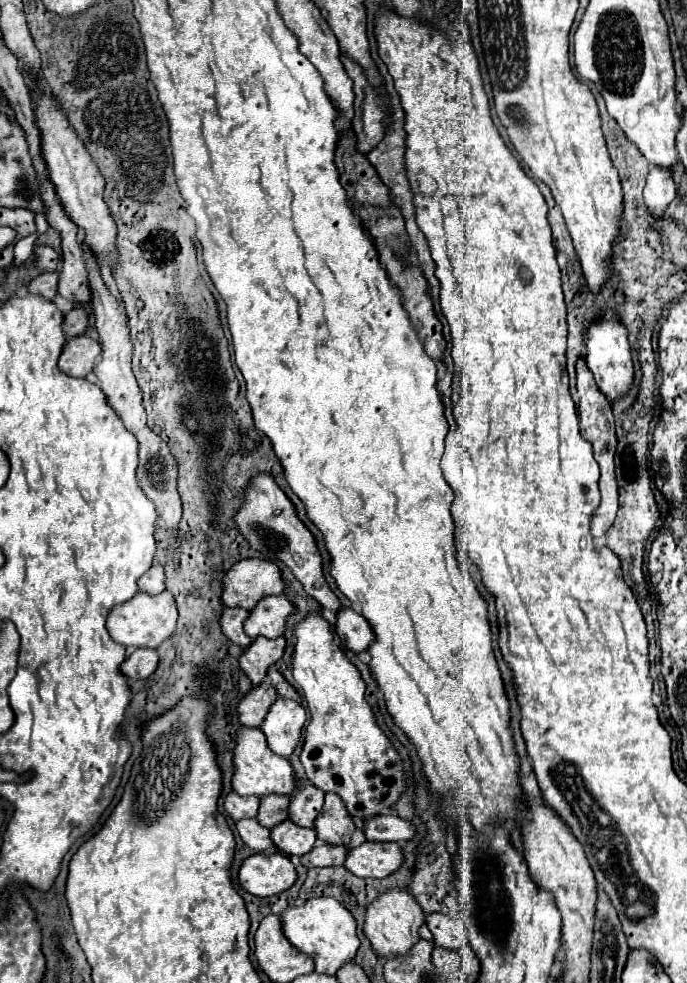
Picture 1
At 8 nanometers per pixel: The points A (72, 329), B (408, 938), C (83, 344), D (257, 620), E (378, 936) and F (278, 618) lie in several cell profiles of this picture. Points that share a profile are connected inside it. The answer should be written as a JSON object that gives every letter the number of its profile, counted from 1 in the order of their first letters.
{"A":1,"B":2,"C":3,"D":4,"E":2,"F":4}

